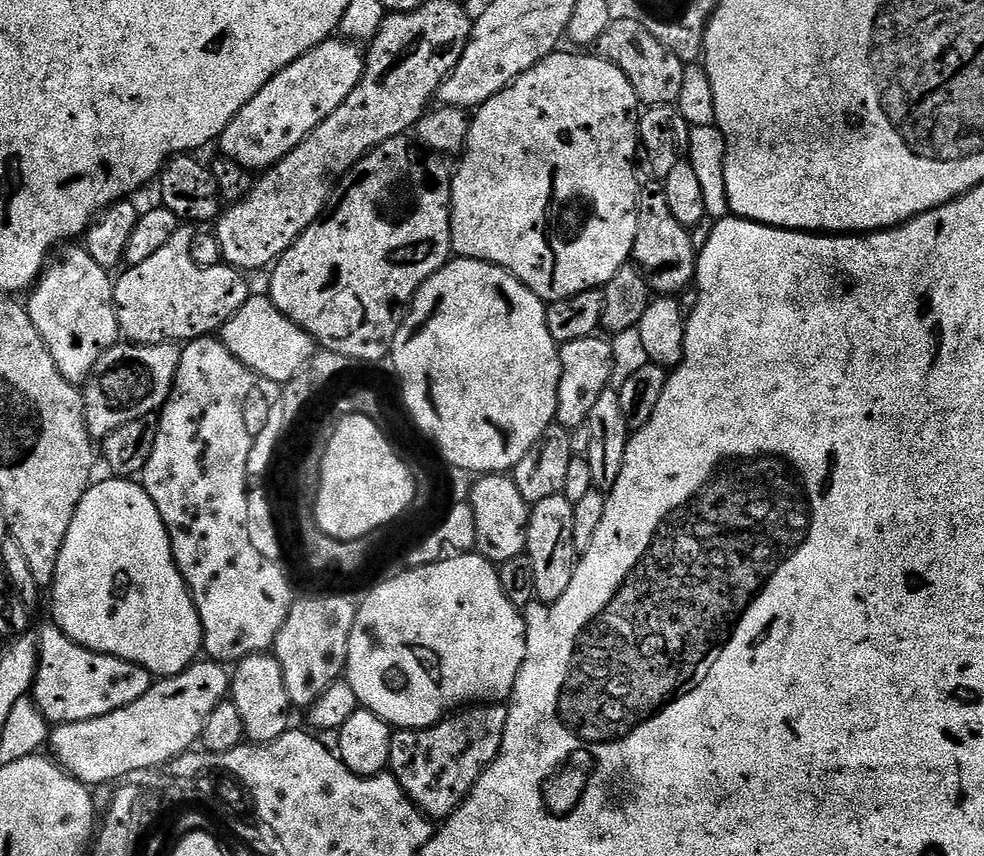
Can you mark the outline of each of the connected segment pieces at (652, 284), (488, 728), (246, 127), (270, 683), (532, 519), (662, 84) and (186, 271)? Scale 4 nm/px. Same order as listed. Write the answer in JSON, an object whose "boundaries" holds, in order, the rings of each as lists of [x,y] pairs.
{"boundaries":[[[[662,190],[639,193],[636,202],[636,237],[632,247],[632,260],[644,273],[648,287],[660,296],[675,297],[695,281],[698,252],[691,245],[692,233],[674,218],[670,202]]],[[[503,703],[468,706],[459,714],[449,715],[429,728],[406,728],[392,733],[388,768],[390,775],[399,782],[402,790],[425,816],[436,822],[447,820],[454,809],[467,798],[472,787],[478,782],[480,773],[485,772],[494,762],[506,734],[508,709]]],[[[329,38],[314,46],[314,50],[290,62],[286,70],[274,74],[274,78],[234,114],[230,126],[220,135],[219,151],[249,170],[273,168],[350,98],[364,73],[365,55],[359,43],[347,38]]],[[[256,652],[236,661],[230,672],[230,703],[238,706],[238,714],[242,714],[244,735],[253,744],[269,744],[283,732],[289,731],[287,716],[290,705],[286,694],[286,678],[275,655]]],[[[564,495],[546,498],[531,505],[528,513],[526,554],[530,558],[530,566],[534,566],[536,600],[544,606],[558,602],[558,598],[566,594],[570,582],[574,582],[574,570],[578,559],[574,546],[574,504]]],[[[623,19],[613,20],[612,25],[598,38],[594,45],[595,55],[601,60],[609,60],[628,75],[628,80],[636,88],[636,98],[641,105],[675,105],[682,89],[685,63],[678,56],[662,46],[650,34],[644,22]]],[[[181,226],[174,238],[161,246],[146,262],[138,262],[125,267],[115,277],[112,297],[116,303],[116,317],[120,327],[120,335],[125,341],[134,344],[166,344],[169,342],[187,342],[199,340],[202,336],[219,333],[224,323],[248,301],[250,289],[243,271],[231,264],[220,263],[218,266],[198,266],[192,257],[193,229]]]]}

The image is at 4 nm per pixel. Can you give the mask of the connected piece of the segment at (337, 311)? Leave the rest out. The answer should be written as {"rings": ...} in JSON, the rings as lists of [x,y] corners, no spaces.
{"rings":[[[407,135],[395,136],[363,156],[340,181],[336,191],[328,199],[328,207],[321,216],[280,255],[280,259],[270,268],[272,281],[269,282],[266,292],[272,297],[274,306],[278,306],[278,310],[282,310],[286,318],[290,318],[298,326],[302,326],[302,330],[310,333],[321,349],[346,355],[354,362],[360,362],[360,360],[365,360],[368,364],[380,362],[382,353],[390,348],[396,338],[397,321],[400,321],[401,311],[415,296],[416,291],[454,256],[452,250],[453,169],[451,167],[448,169],[449,161],[445,157],[435,154],[429,155],[427,157],[429,160],[425,164],[408,164],[408,139]]]}

